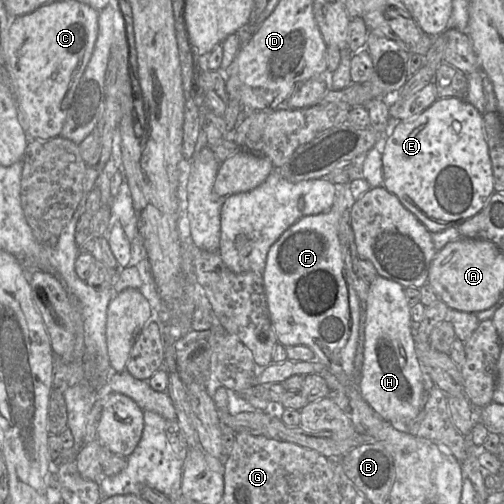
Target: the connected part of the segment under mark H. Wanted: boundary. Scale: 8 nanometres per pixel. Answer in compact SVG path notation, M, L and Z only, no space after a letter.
M377 276L369 284L368 297L365 302L366 327L364 341L364 359L358 386L362 397L386 421L402 432L407 432L407 423L415 419L421 411L425 397L423 370L416 356L410 305L401 284Z

